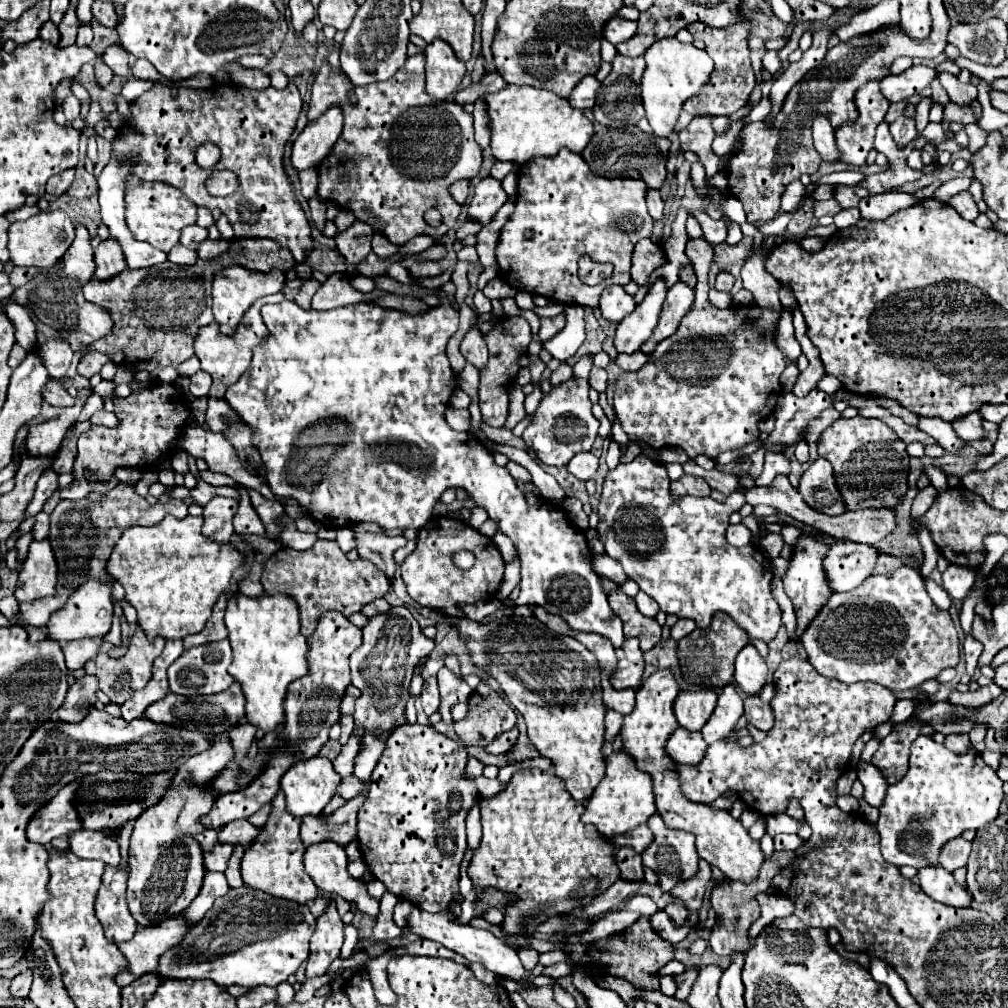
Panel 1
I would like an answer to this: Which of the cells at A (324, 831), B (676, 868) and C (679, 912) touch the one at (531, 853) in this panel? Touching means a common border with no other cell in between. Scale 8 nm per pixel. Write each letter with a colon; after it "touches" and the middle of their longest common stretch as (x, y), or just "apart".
A: apart
B: apart
C: apart

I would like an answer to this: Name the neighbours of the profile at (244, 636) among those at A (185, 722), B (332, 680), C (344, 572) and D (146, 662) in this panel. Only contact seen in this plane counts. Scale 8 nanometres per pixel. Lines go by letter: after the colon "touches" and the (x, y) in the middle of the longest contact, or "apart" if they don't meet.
A: touches (244, 696)
B: touches (296, 680)
C: touches (297, 607)
D: apart

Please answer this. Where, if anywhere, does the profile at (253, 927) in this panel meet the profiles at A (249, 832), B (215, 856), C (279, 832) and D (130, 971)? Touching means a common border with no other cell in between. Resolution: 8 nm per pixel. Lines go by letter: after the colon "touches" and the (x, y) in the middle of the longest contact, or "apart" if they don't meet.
A: apart
B: apart
C: touches (274, 896)
D: touches (171, 948)

